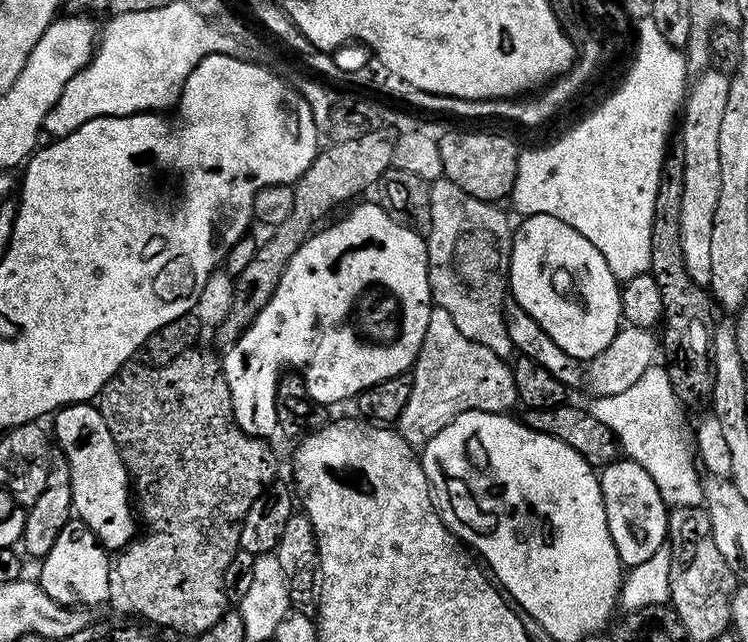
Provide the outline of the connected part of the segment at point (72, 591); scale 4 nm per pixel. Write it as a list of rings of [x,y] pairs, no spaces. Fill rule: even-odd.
[[[73,518],[68,521],[66,526],[62,526],[62,534],[58,534],[54,546],[50,546],[50,554],[43,556],[39,564],[40,576],[38,575],[38,583],[40,589],[46,594],[50,594],[50,598],[54,598],[54,602],[59,604],[69,606],[100,604],[111,592],[114,592],[114,572],[110,567],[109,553],[101,544],[100,539],[79,518]]]

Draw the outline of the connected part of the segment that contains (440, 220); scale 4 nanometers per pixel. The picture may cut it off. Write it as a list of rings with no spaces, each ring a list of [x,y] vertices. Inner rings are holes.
[[[441,178],[431,181],[431,186],[430,218],[432,221],[426,233],[426,243],[428,246],[428,281],[432,291],[433,305],[446,310],[446,314],[450,314],[450,318],[454,318],[454,326],[458,326],[462,330],[462,334],[466,334],[466,338],[470,338],[474,342],[482,342],[482,346],[494,350],[494,354],[505,358],[511,357],[514,349],[506,334],[506,326],[503,320],[478,322],[476,319],[470,318],[470,314],[474,314],[474,306],[458,292],[452,292],[452,296],[446,294],[446,292],[438,292],[438,276],[446,278],[450,244],[452,244],[452,238],[456,236],[460,226],[470,226],[470,224],[494,226],[494,230],[502,238],[506,238],[506,234],[514,234],[513,221],[508,221],[507,214],[500,209],[500,206],[487,200],[474,198],[470,194],[466,194],[466,190],[458,190],[458,186],[454,186],[454,182]]]

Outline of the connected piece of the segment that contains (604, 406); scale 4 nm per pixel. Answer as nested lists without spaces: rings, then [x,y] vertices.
[[[664,366],[648,368],[646,374],[642,374],[642,378],[638,378],[638,382],[623,394],[598,396],[591,402],[594,418],[610,426],[620,443],[621,453],[638,462],[638,466],[654,478],[654,486],[658,486],[665,504],[672,508],[703,505],[702,472],[689,437],[688,440],[684,437],[684,420],[680,417],[682,402],[677,398]]]

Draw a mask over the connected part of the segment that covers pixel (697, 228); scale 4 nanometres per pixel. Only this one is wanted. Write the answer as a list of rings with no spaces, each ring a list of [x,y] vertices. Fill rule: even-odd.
[[[714,68],[705,69],[691,85],[682,108],[680,143],[684,146],[685,158],[684,191],[680,210],[682,254],[685,256],[686,270],[701,286],[710,281],[710,234],[714,230],[714,212],[721,194],[718,137],[730,84],[731,77],[728,74]]]

